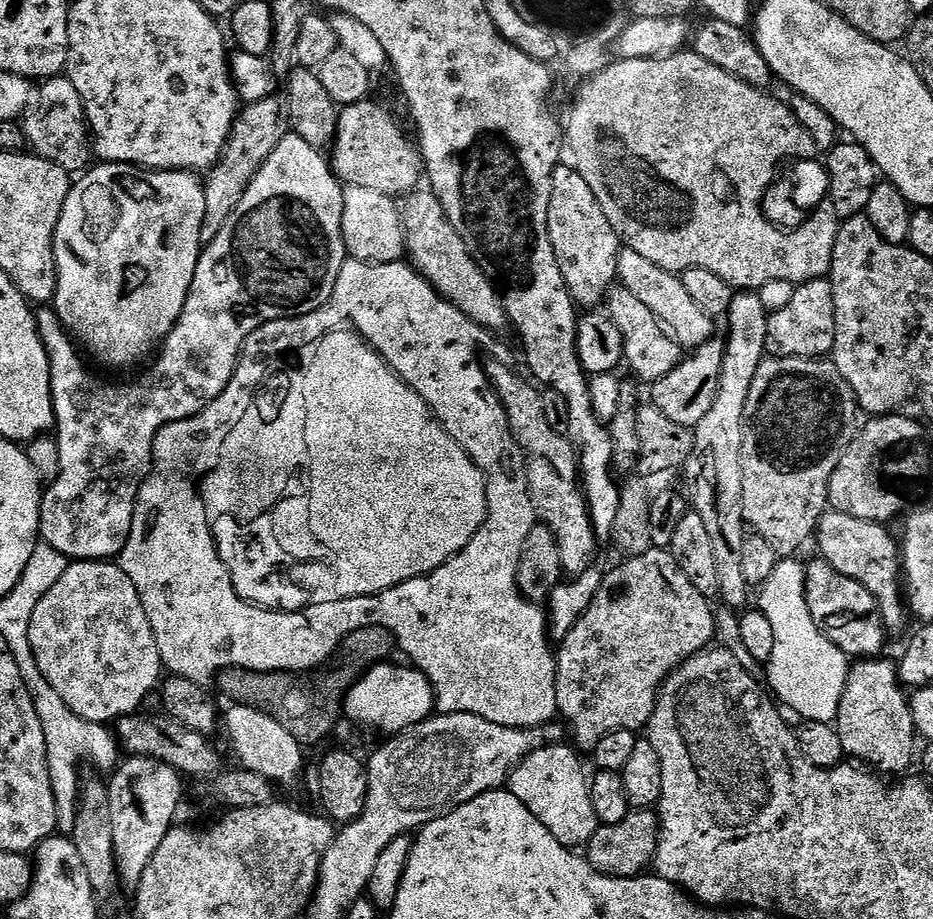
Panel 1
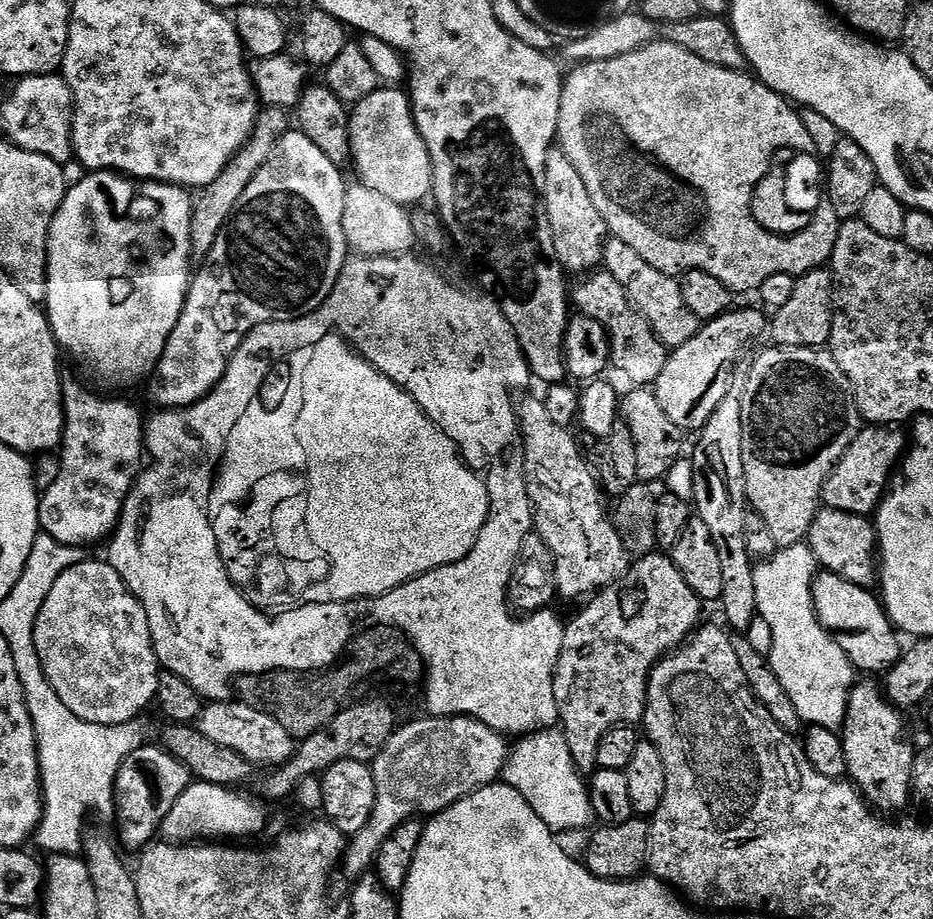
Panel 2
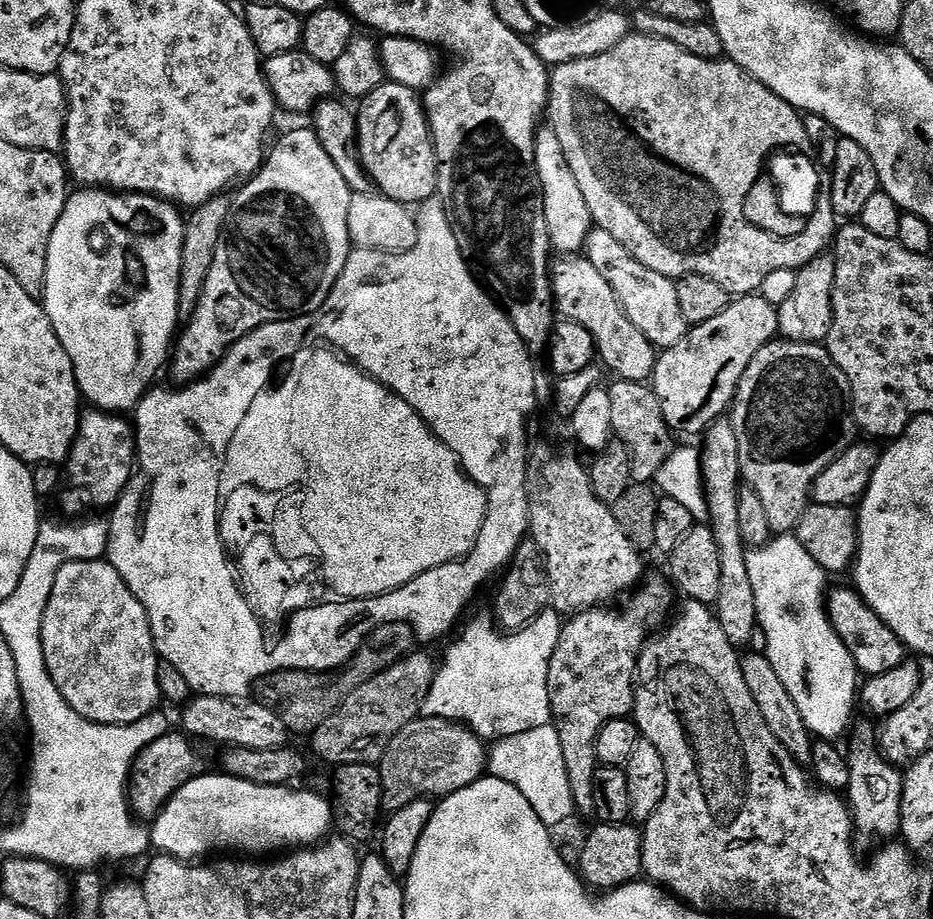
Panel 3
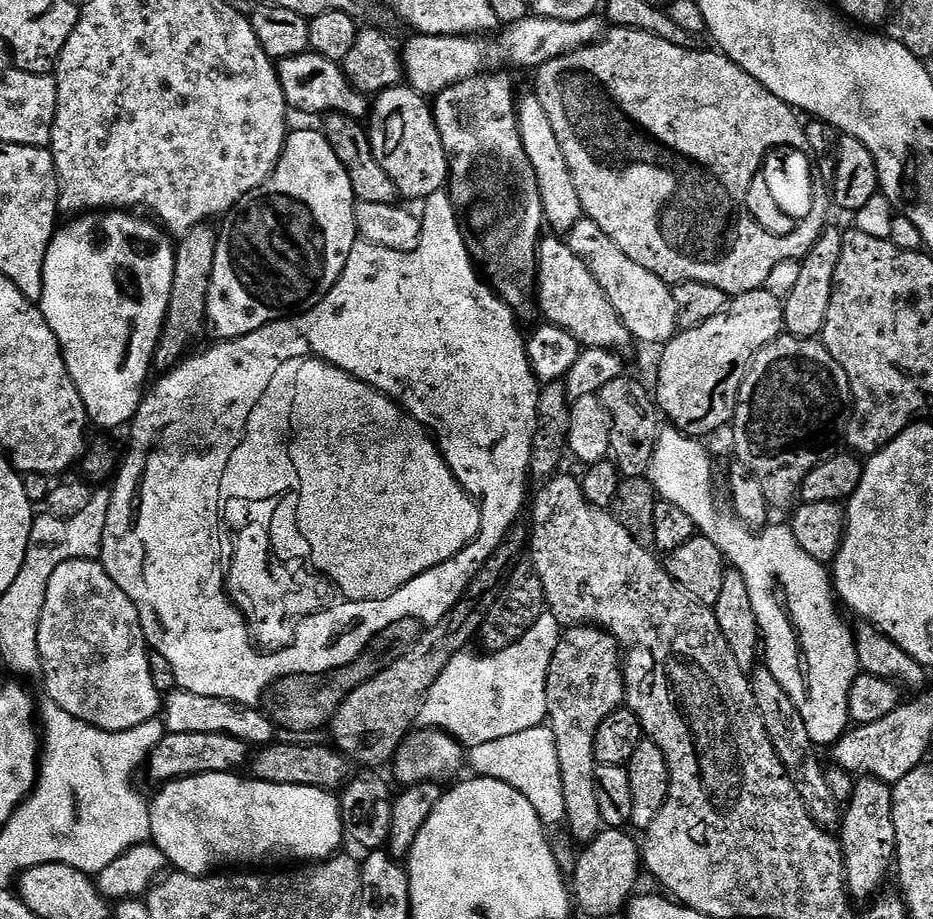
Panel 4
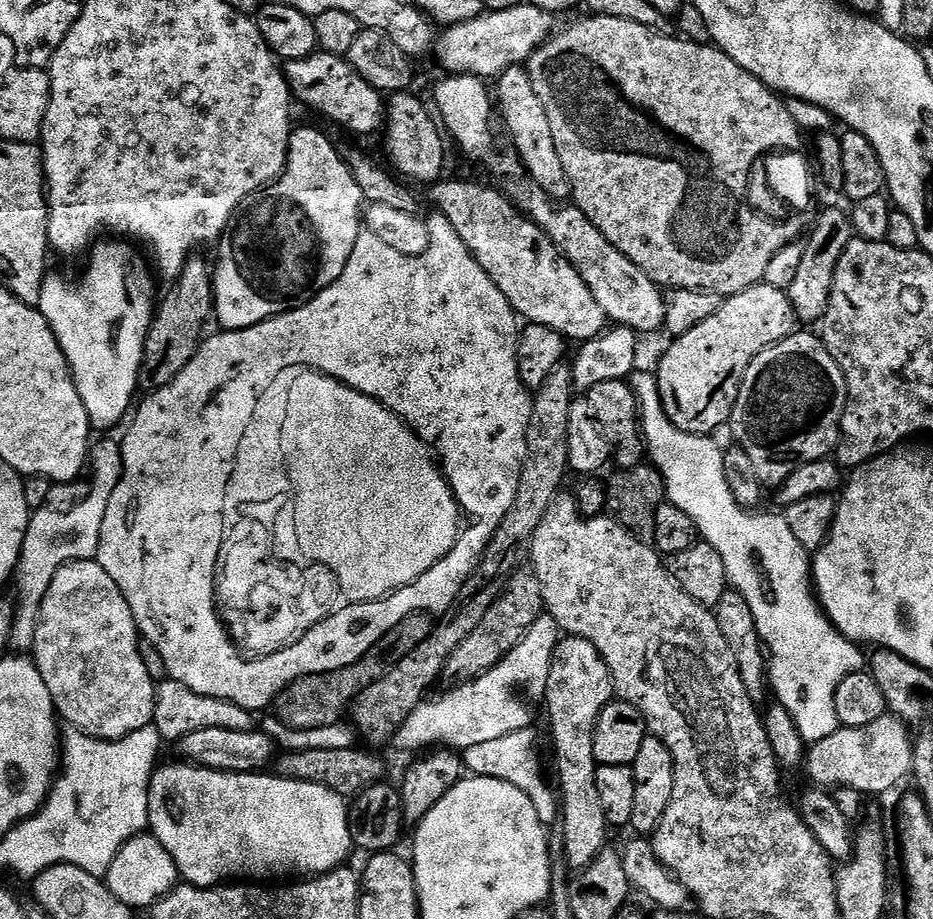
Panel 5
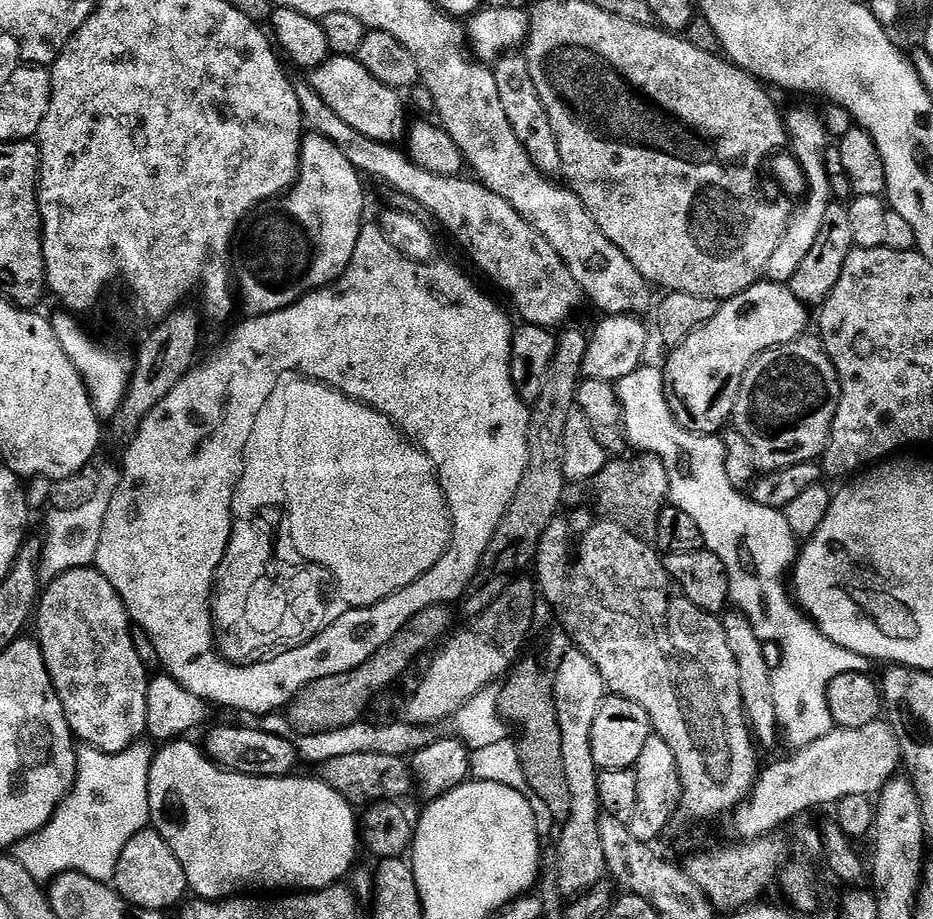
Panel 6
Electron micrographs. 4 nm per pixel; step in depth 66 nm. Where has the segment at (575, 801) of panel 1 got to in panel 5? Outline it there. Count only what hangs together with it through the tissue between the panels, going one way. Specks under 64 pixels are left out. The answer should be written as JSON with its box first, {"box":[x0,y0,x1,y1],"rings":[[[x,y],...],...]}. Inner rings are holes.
{"box":[462,729,559,826],"rings":[[[524,729],[484,742],[481,745],[465,749],[462,760],[465,769],[471,774],[480,777],[498,778],[499,781],[510,782],[517,786],[534,803],[538,818],[546,826],[550,826],[559,817],[559,799],[555,791],[546,784],[540,770],[540,756],[536,752],[538,738],[535,729]]]}

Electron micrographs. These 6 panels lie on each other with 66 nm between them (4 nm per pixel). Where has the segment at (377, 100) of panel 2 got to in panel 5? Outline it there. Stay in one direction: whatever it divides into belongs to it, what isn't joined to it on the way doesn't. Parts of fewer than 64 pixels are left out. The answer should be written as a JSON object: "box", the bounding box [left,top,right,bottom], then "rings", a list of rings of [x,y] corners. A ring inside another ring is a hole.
{"box":[382,94,445,186],"rings":[[[396,94],[387,101],[386,123],[382,128],[384,148],[388,151],[387,163],[405,181],[417,180],[420,184],[431,186],[445,175],[444,172],[444,140],[437,121],[428,117],[428,108],[413,94]]]}

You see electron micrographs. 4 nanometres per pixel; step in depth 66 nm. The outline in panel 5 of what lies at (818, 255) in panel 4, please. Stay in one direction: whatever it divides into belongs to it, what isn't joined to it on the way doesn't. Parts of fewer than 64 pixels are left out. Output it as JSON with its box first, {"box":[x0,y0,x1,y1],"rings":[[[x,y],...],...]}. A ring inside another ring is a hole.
{"box":[786,208,854,326],"rings":[[[828,208],[816,220],[816,225],[807,233],[802,263],[798,266],[798,275],[786,289],[797,321],[804,326],[812,326],[823,321],[826,306],[830,302],[830,290],[834,286],[834,270],[838,270],[838,258],[850,246],[854,239],[852,218],[847,211],[840,208]],[[816,320],[816,321],[815,321]]]}

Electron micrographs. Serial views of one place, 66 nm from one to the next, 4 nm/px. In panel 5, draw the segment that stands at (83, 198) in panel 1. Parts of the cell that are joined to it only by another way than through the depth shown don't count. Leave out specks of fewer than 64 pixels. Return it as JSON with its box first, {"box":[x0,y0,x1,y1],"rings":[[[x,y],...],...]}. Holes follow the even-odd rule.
{"box":[38,238,158,434],"rings":[[[120,238],[108,239],[91,249],[88,269],[78,284],[71,284],[55,274],[45,276],[38,305],[62,346],[89,421],[100,434],[111,433],[108,431],[118,427],[120,419],[133,411],[146,338],[158,307],[158,292],[156,296],[149,261],[147,264],[136,253],[133,243]]]}

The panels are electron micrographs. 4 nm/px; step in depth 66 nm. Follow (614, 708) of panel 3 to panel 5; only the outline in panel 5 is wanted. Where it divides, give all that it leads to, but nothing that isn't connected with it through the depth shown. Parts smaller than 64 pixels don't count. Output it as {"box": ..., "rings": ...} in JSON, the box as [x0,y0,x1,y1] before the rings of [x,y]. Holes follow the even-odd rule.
{"box":[542,635,613,870],"rings":[[[565,635],[560,643],[556,645],[556,649],[552,655],[552,665],[548,671],[548,681],[544,687],[542,703],[548,707],[548,724],[552,727],[552,748],[556,751],[556,776],[560,779],[560,788],[558,786],[558,799],[560,803],[558,821],[562,823],[563,829],[566,830],[566,858],[569,859],[569,865],[573,870],[583,870],[588,868],[590,862],[594,862],[594,858],[598,858],[598,854],[604,851],[606,845],[609,843],[608,835],[610,835],[610,829],[606,822],[606,814],[602,814],[602,801],[598,799],[598,786],[596,785],[596,770],[598,765],[594,758],[594,730],[596,729],[596,723],[598,722],[598,714],[602,714],[602,710],[608,704],[611,704],[613,699],[612,676],[608,673],[606,662],[598,654],[596,647],[590,642],[586,642],[577,636]]]}

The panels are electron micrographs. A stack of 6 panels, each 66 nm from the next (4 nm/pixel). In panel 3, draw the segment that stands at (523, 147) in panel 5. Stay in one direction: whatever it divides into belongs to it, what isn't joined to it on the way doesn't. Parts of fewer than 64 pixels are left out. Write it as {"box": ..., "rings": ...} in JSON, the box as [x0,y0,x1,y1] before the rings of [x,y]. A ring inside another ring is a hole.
{"box":[536,126,594,254],"rings":[[[550,126],[541,127],[537,131],[536,165],[540,188],[544,192],[546,230],[550,234],[553,249],[560,254],[579,253],[587,245],[588,236],[594,227],[590,206],[586,206],[586,198],[578,186],[578,178],[574,178],[574,170],[570,170],[570,162],[566,162],[562,142],[558,142],[558,134],[554,134]]]}

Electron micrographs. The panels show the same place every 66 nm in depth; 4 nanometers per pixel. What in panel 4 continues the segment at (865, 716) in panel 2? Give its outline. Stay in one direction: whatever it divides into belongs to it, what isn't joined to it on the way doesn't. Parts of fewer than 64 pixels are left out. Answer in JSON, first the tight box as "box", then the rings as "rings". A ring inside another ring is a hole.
{"box":[838,776,896,901],"rings":[[[872,776],[856,780],[856,789],[843,809],[838,825],[838,839],[840,848],[844,851],[844,878],[851,895],[857,901],[871,901],[881,891],[880,883],[890,876],[896,862],[891,784]]]}

